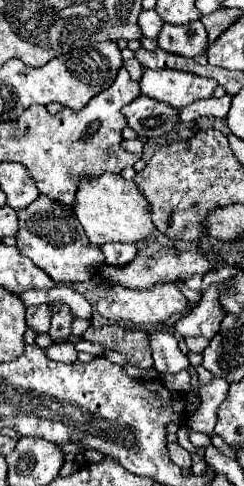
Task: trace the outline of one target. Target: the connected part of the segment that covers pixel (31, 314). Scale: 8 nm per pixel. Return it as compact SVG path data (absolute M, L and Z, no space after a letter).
M27 306L25 312L25 322L27 328L33 328L37 334L47 332L49 330L49 316L51 316L51 308L43 306Z

